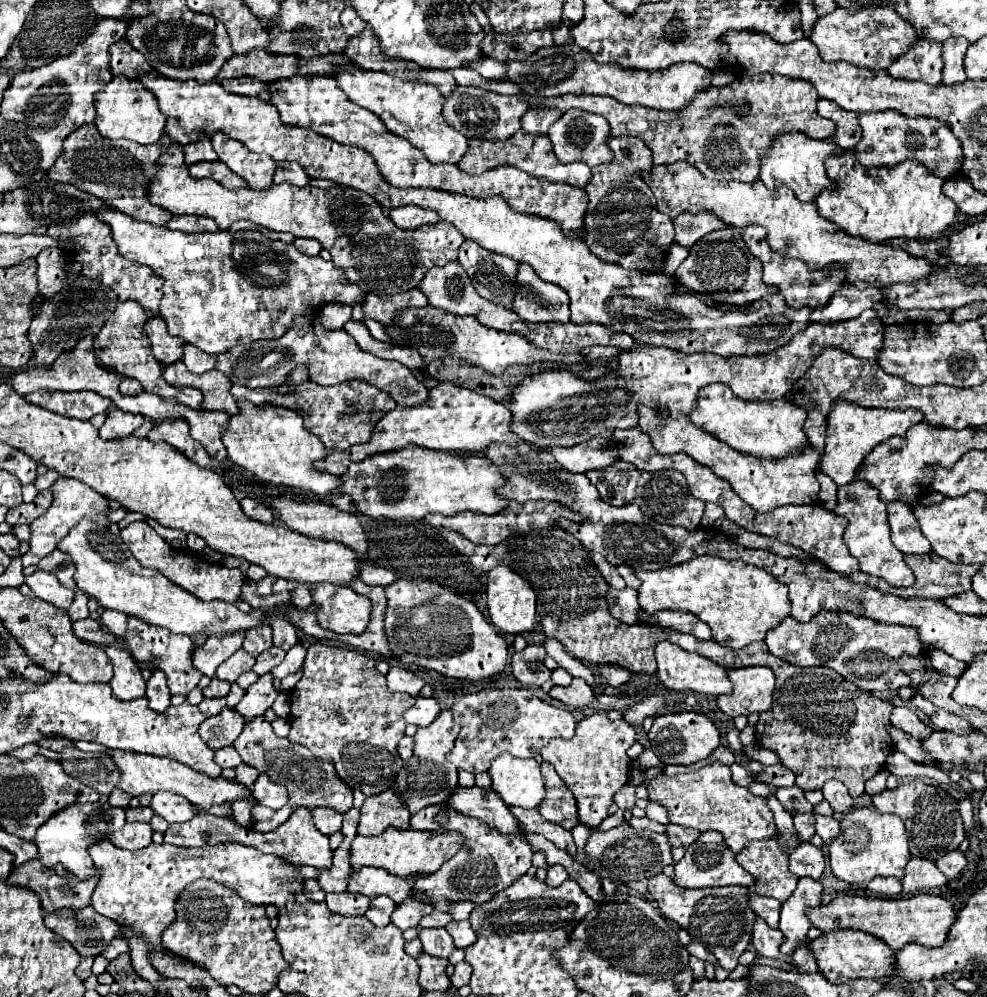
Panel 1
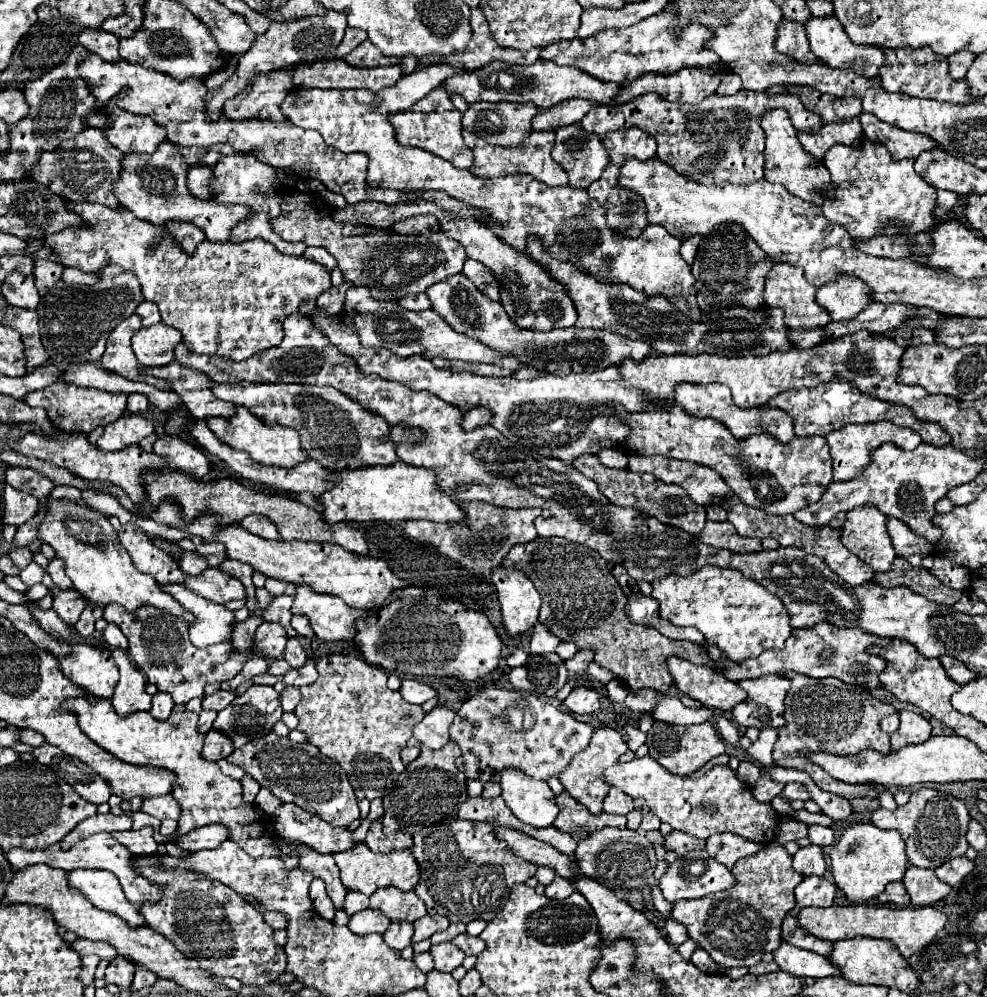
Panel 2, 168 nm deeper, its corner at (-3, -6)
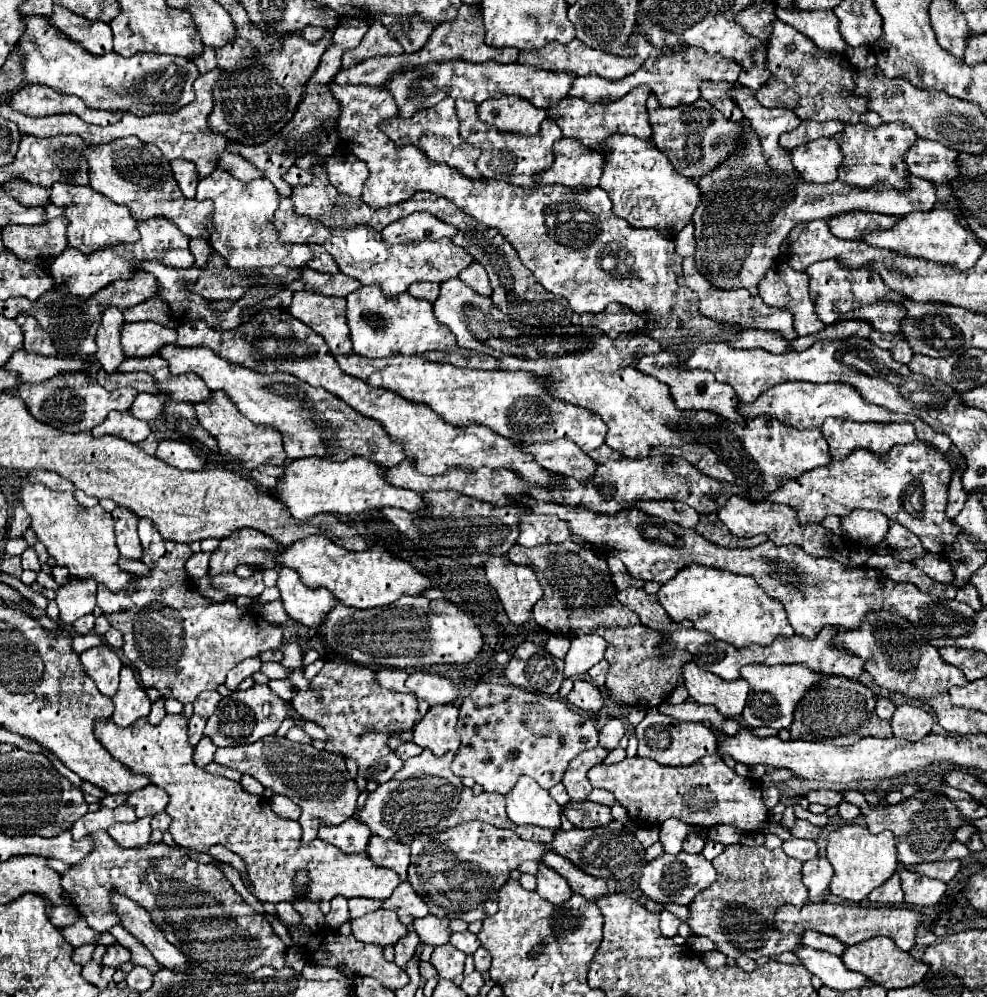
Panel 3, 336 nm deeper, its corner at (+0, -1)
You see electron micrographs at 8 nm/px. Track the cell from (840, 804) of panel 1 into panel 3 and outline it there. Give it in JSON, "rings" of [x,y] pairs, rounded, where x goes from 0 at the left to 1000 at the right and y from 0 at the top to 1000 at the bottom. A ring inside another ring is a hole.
{"rings":[[[852,804],[848,808],[848,816],[856,822],[864,822],[868,816],[872,816],[872,812],[866,808],[866,806],[860,806],[860,804]]]}

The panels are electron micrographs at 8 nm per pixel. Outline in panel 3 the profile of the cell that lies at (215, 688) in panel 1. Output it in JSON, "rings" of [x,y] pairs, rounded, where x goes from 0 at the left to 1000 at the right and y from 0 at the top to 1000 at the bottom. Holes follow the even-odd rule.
{"rings":[[[210,692],[208,696],[200,698],[200,702],[196,704],[198,716],[212,720],[212,718],[218,714],[218,710],[220,710],[220,706],[222,706],[224,700],[226,700],[226,698],[224,698],[220,692]]]}

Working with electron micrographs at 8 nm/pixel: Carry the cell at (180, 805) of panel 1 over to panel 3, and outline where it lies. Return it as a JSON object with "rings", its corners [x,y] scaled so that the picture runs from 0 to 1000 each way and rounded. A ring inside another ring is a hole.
{"rings":[[[151,786],[139,794],[133,794],[129,800],[129,806],[137,810],[137,816],[141,820],[143,818],[157,818],[159,814],[165,814],[169,810],[171,798],[161,788]]]}

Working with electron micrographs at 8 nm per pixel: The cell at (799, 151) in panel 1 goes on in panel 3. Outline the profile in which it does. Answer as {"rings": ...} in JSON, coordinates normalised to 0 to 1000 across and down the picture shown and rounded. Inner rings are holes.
{"rings":[[[743,88],[741,90],[743,102],[753,110],[755,118],[761,122],[761,128],[767,132],[773,148],[773,156],[777,158],[777,164],[793,175],[803,175],[803,179],[812,179],[805,171],[803,164],[799,162],[799,152],[791,150],[789,146],[789,136],[793,132],[803,130],[810,126],[807,114],[795,108],[775,108],[771,106],[763,92],[757,88]]]}

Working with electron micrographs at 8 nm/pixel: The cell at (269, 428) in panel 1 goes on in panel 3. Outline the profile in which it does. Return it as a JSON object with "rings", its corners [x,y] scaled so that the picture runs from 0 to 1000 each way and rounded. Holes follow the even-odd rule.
{"rings":[[[216,393],[216,399],[210,403],[198,405],[198,413],[202,419],[202,425],[220,439],[222,453],[230,457],[232,463],[242,461],[248,465],[248,469],[256,471],[262,465],[287,465],[291,461],[291,455],[287,451],[287,437],[285,433],[273,427],[260,427],[250,421],[240,407],[234,403],[234,399],[228,393]]]}

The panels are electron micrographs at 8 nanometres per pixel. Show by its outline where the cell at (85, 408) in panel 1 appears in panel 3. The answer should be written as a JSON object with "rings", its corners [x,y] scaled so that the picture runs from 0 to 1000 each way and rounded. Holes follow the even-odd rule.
{"rings":[[[64,373],[58,375],[42,385],[25,385],[21,383],[17,387],[19,397],[23,399],[23,403],[27,405],[27,411],[33,415],[33,419],[37,419],[44,425],[50,425],[58,431],[64,433],[84,433],[84,431],[94,431],[98,425],[102,425],[108,415],[112,411],[131,411],[133,403],[137,399],[139,393],[135,393],[133,389],[119,389],[114,393],[102,389],[98,383],[90,381],[86,375],[76,373]]]}

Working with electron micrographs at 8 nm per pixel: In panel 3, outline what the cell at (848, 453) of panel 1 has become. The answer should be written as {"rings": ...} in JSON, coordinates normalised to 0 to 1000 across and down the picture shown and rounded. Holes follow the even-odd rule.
{"rings":[[[838,419],[832,433],[840,445],[840,455],[844,461],[856,461],[868,449],[899,455],[905,445],[921,445],[927,441],[927,429],[921,423],[872,425],[852,419]]]}

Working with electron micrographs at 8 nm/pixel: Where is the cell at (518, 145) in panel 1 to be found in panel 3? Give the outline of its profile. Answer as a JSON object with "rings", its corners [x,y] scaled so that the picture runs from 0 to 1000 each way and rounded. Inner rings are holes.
{"rings":[[[463,100],[461,108],[463,108],[465,122],[467,122],[467,128],[465,128],[467,138],[473,144],[487,150],[487,156],[483,160],[485,175],[489,175],[491,179],[516,183],[516,185],[530,187],[530,189],[542,189],[544,187],[542,177],[548,175],[548,171],[554,171],[556,164],[560,164],[558,146],[564,138],[570,136],[568,128],[560,120],[552,118],[552,122],[548,124],[548,130],[540,136],[522,136],[522,134],[508,134],[506,130],[499,130],[497,126],[487,122],[485,116],[483,116],[483,104],[481,102]]]}

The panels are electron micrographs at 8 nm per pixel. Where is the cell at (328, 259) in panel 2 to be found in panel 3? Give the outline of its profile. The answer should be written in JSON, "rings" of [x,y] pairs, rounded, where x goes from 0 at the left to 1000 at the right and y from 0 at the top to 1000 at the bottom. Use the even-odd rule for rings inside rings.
{"rings":[[[315,245],[313,249],[317,251],[317,259],[311,263],[313,269],[317,269],[321,273],[333,273],[333,275],[341,275],[343,273],[339,261],[335,259],[335,255],[325,245]]]}

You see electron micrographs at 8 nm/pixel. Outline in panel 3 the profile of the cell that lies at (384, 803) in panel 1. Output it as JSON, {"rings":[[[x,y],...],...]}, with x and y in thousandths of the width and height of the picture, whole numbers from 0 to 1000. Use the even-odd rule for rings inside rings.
{"rings":[[[376,839],[372,857],[378,861],[382,869],[390,869],[400,873],[408,883],[412,883],[412,869],[414,869],[414,847],[404,843],[388,843]]]}

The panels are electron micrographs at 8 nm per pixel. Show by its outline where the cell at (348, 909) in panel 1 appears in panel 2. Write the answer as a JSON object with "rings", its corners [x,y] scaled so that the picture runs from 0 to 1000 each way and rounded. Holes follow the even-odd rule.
{"rings":[[[373,912],[373,914],[365,914],[361,918],[355,920],[355,934],[361,936],[361,938],[375,938],[375,936],[383,936],[383,938],[389,938],[393,928],[397,924],[385,916],[385,914],[379,914],[379,912]]]}

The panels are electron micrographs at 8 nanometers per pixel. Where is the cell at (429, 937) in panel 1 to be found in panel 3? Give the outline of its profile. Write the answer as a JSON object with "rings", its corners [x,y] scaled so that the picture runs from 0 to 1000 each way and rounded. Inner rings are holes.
{"rings":[[[457,947],[443,949],[437,957],[437,967],[443,971],[445,979],[453,983],[459,983],[463,977],[469,975],[469,965],[471,965],[471,957]]]}

